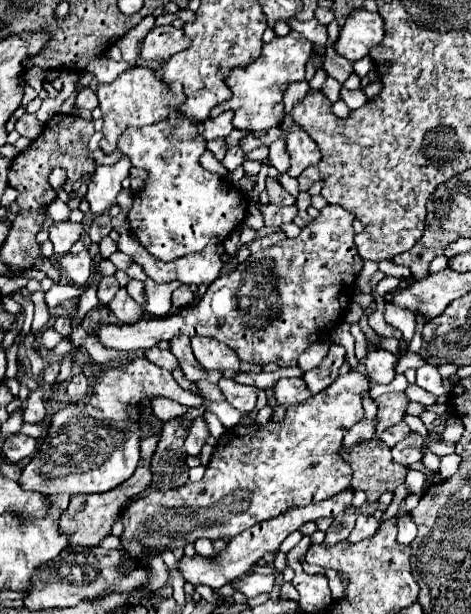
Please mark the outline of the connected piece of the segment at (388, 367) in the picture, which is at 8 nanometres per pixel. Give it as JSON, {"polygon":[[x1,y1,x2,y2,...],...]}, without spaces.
{"polygon":[[370,348,368,356,364,360,366,364,366,372,370,374,372,382,376,384,388,384,394,378,394,362,396,356,388,350,380,350,380,348]]}

